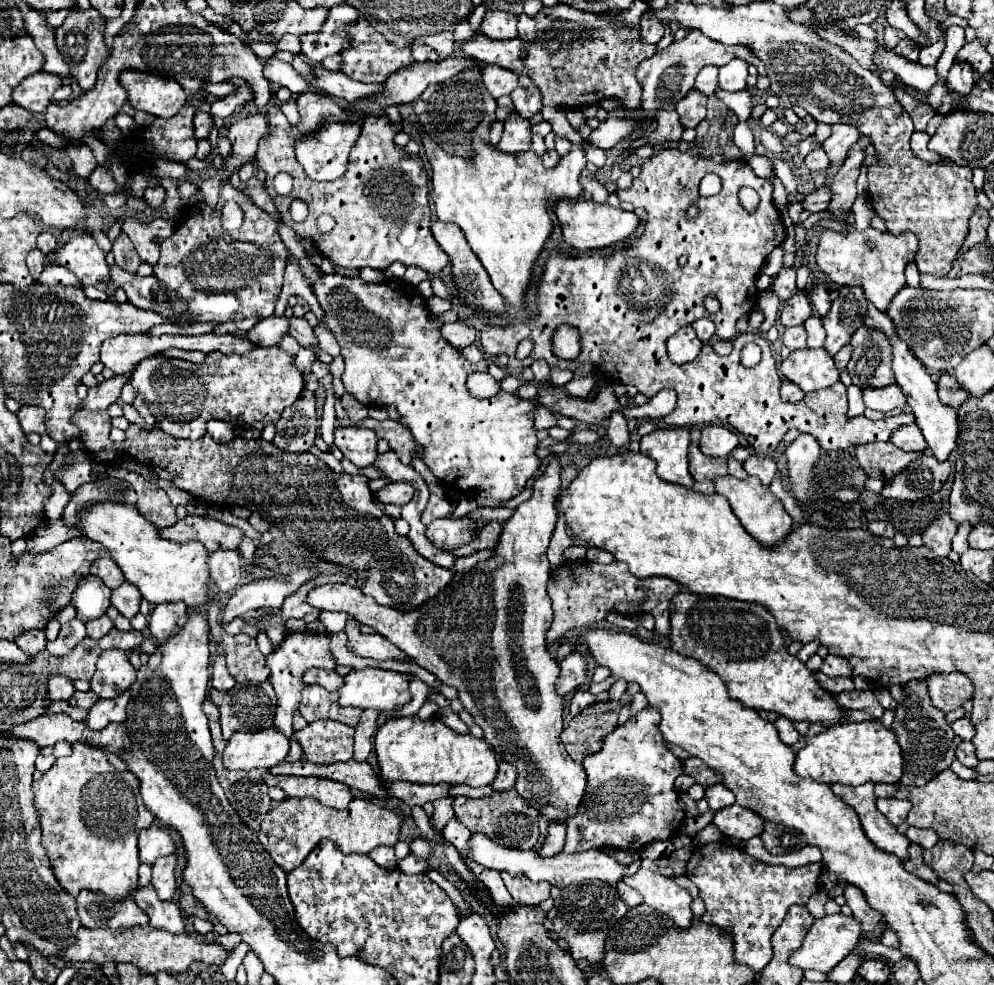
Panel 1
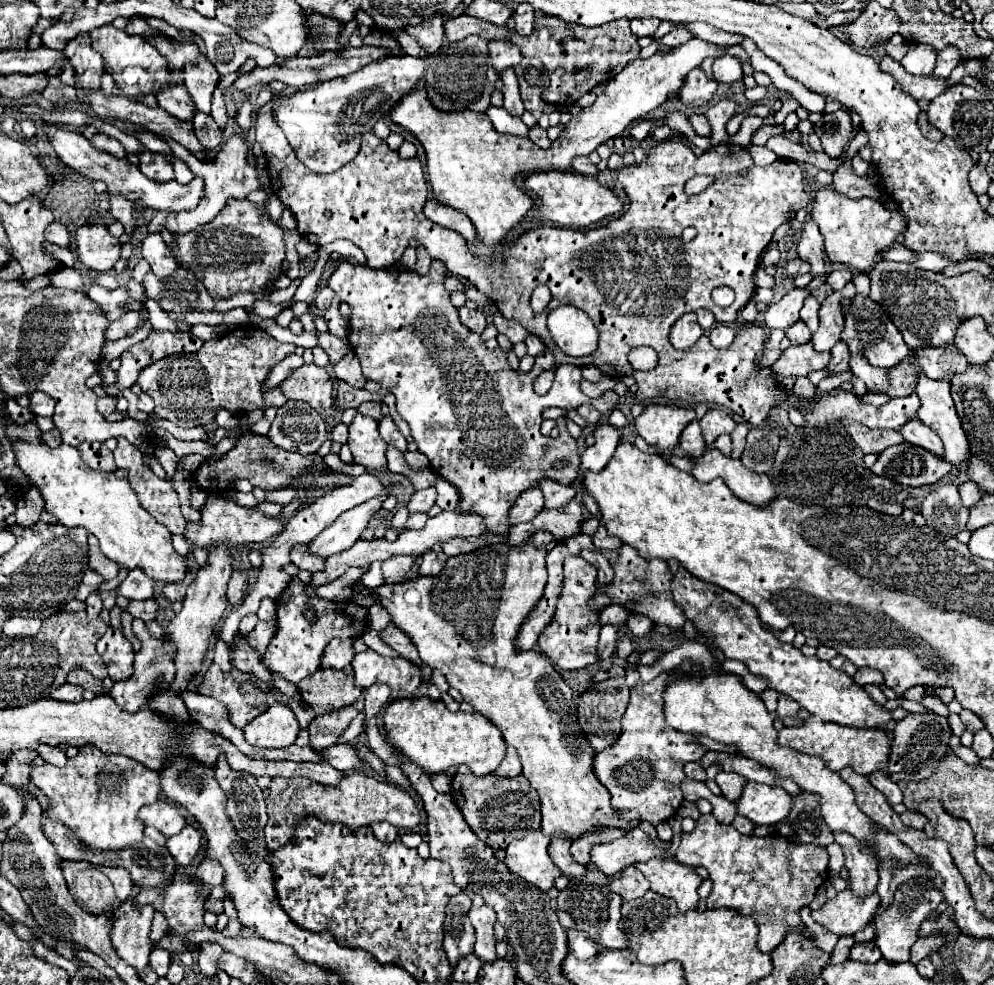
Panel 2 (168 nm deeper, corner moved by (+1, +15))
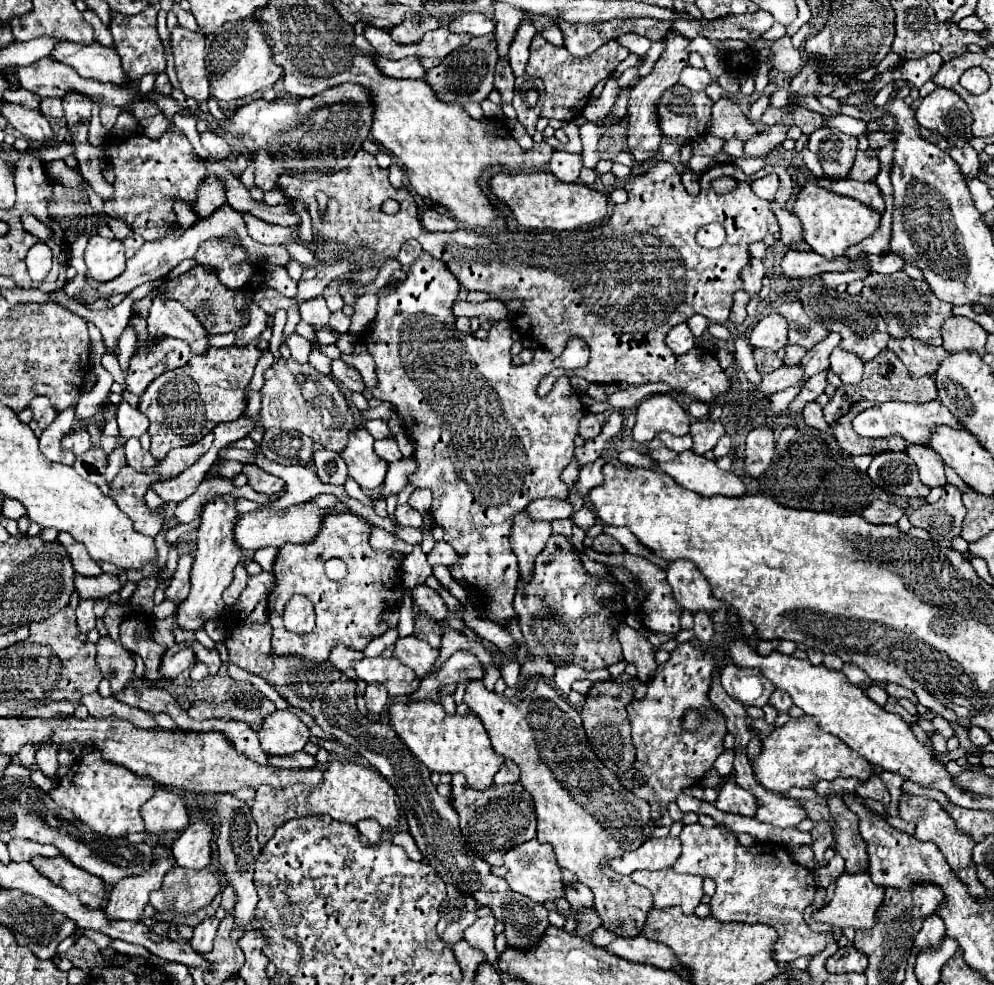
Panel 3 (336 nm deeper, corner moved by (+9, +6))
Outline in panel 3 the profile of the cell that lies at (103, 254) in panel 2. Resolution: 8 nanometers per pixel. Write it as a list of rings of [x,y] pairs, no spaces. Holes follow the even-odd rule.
[[[93,235],[85,249],[85,263],[89,275],[99,281],[111,281],[125,271],[125,249],[123,243],[117,239],[103,239]]]

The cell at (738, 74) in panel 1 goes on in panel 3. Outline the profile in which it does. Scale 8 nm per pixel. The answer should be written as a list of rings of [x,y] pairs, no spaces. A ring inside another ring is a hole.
[[[687,65],[681,71],[679,83],[685,85],[687,89],[691,89],[691,91],[703,91],[709,85],[709,73],[705,69],[695,69],[695,67]]]

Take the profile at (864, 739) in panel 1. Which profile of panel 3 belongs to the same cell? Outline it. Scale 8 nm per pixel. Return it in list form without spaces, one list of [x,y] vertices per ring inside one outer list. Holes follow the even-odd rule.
[[[807,717],[789,719],[785,725],[775,727],[769,737],[763,739],[761,755],[753,761],[755,779],[773,793],[785,793],[791,787],[815,787],[817,781],[833,781],[837,777],[857,777],[861,781],[873,775],[871,765],[853,755],[851,749],[831,733],[823,733]]]

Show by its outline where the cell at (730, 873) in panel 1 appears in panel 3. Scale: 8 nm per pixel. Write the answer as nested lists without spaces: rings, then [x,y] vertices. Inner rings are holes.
[[[699,823],[685,825],[681,831],[683,853],[673,865],[677,873],[691,873],[715,881],[717,891],[711,897],[711,915],[719,921],[765,923],[777,929],[779,941],[773,957],[785,965],[797,957],[813,957],[833,943],[831,933],[811,931],[803,919],[803,911],[813,903],[817,885],[813,873],[793,861],[789,853],[775,843],[757,843],[753,847],[739,845],[733,831],[725,827],[703,827]]]

